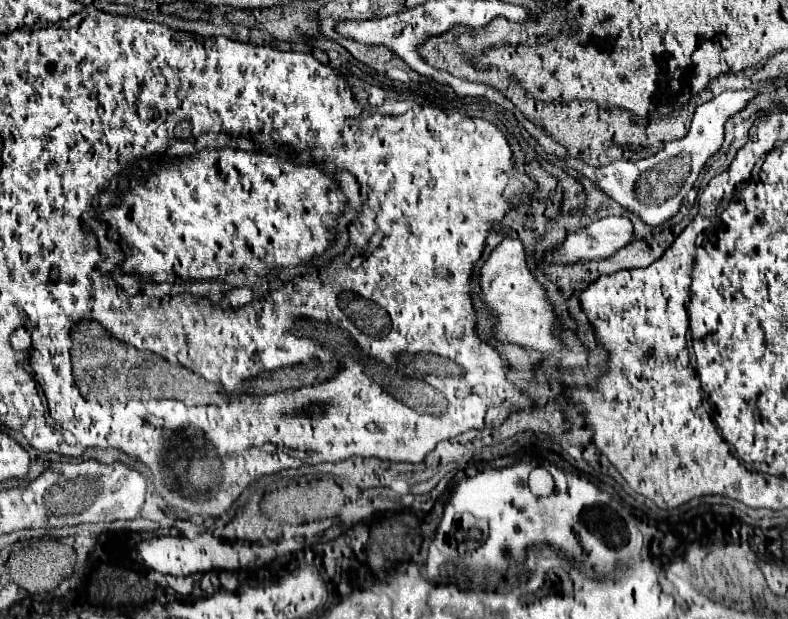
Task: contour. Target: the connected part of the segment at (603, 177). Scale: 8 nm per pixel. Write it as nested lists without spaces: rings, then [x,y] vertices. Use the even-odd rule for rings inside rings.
[[[752,89],[724,91],[718,97],[698,105],[692,117],[692,127],[686,133],[686,137],[666,143],[666,147],[652,157],[646,157],[640,161],[618,161],[618,163],[610,163],[604,167],[590,167],[582,159],[572,159],[574,161],[572,167],[580,169],[580,173],[584,173],[590,181],[594,181],[616,203],[642,215],[642,219],[648,225],[660,225],[662,221],[678,213],[682,199],[694,187],[694,181],[700,169],[722,147],[724,123],[736,113],[740,113],[746,107],[746,103],[754,99],[756,95],[758,91],[752,91]]]

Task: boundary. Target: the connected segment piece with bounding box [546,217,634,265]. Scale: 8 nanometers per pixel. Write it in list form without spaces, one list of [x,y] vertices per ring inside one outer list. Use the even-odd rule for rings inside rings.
[[[604,217],[604,219],[588,225],[580,233],[570,233],[566,237],[564,245],[560,245],[546,259],[552,263],[564,263],[564,265],[572,265],[576,261],[588,261],[588,259],[606,259],[606,257],[614,255],[618,249],[632,243],[632,239],[634,239],[634,227],[628,217]]]

